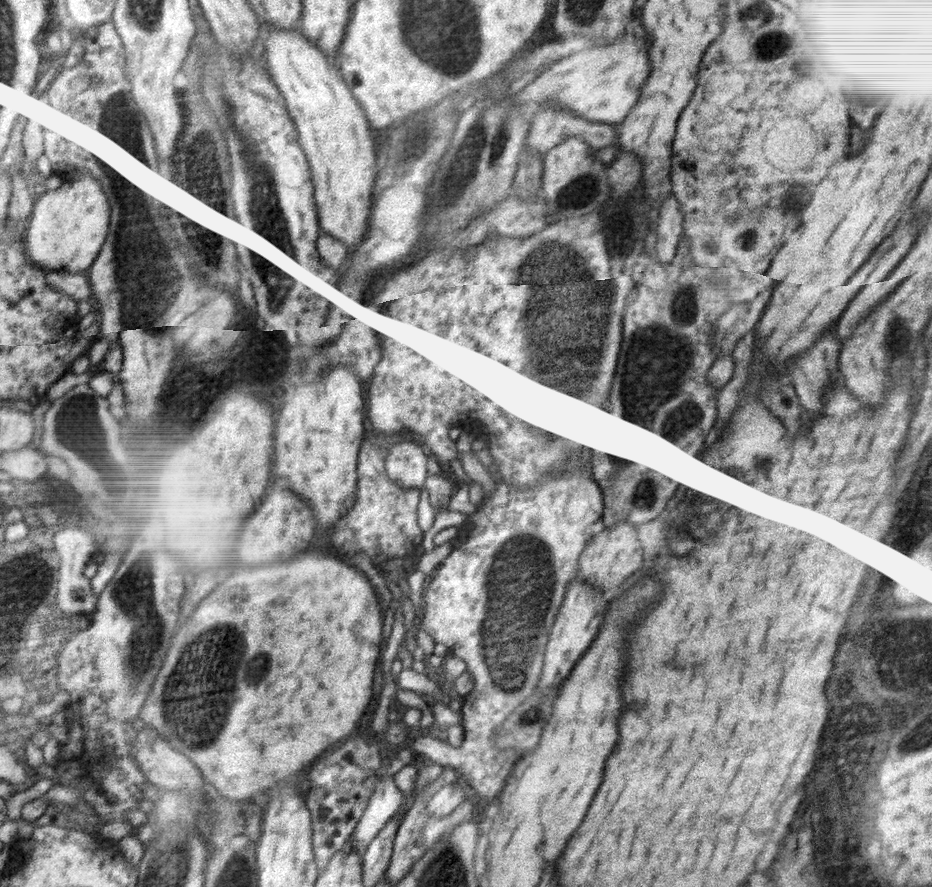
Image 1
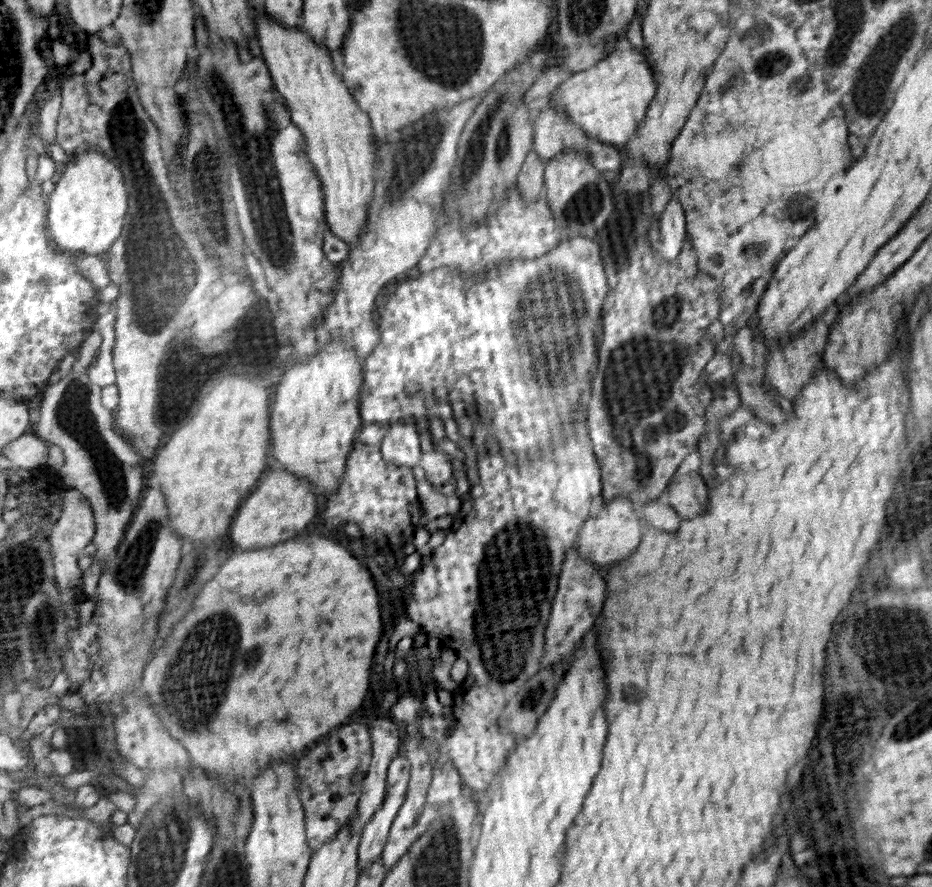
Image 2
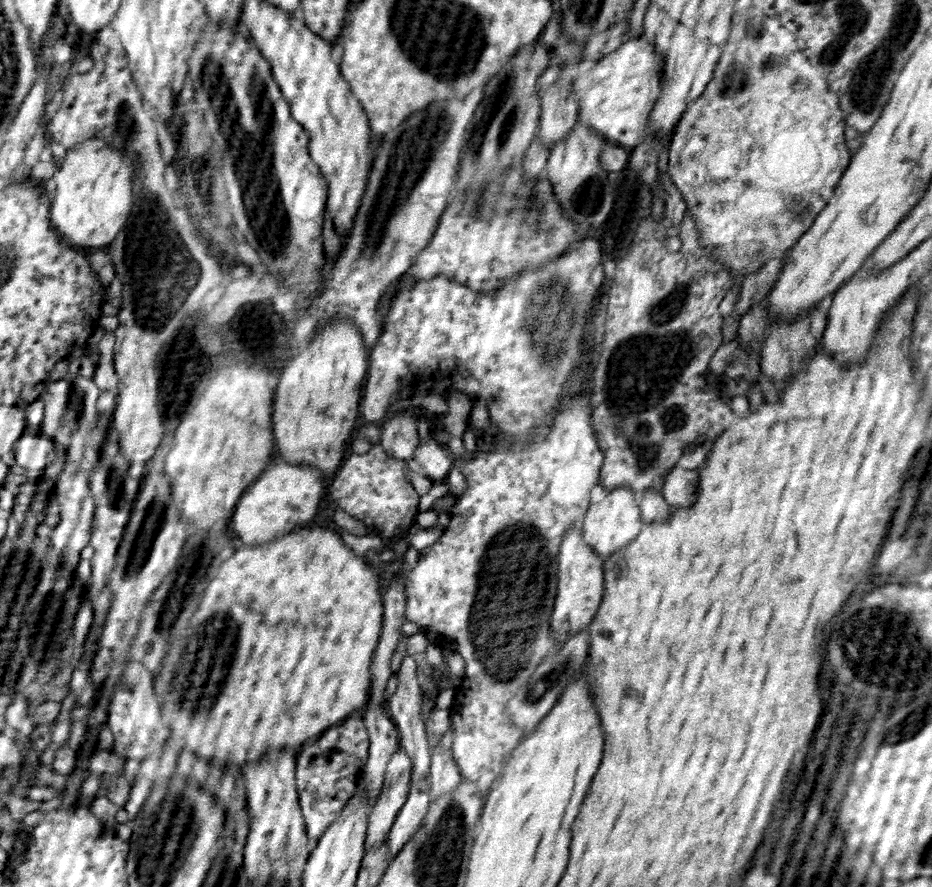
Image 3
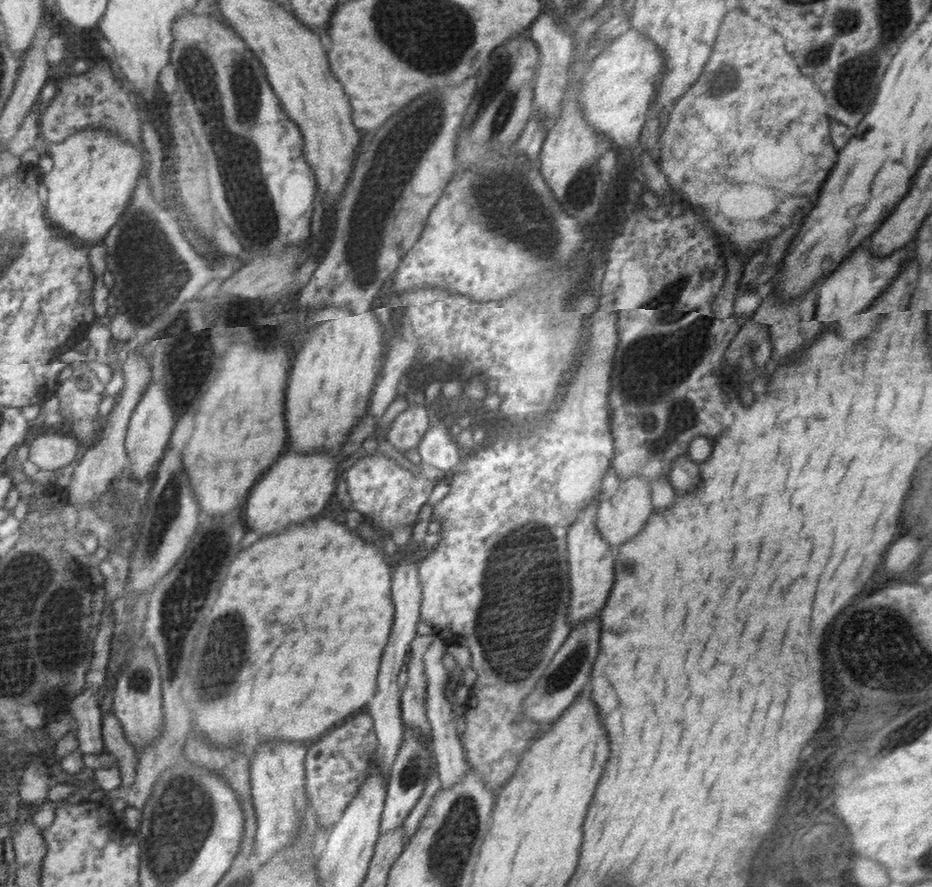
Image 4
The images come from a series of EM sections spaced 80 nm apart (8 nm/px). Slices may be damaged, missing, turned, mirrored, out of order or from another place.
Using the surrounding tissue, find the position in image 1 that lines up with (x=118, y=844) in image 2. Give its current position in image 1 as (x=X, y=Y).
(x=123, y=853)

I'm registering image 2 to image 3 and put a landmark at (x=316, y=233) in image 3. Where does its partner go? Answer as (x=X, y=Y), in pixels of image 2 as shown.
(x=316, y=233)

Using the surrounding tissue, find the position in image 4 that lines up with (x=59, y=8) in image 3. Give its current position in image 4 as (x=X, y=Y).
(x=48, y=9)

